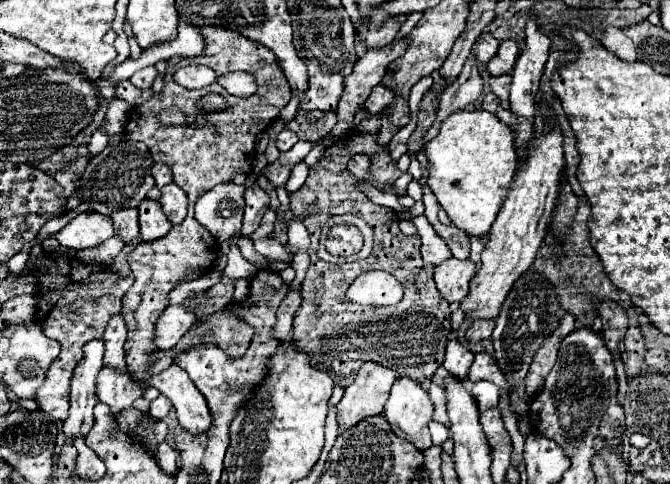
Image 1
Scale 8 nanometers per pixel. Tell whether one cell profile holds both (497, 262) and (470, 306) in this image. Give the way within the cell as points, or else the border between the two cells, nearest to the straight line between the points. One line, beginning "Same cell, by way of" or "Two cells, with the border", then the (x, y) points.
Same cell, by way of (484, 279), (482, 288)

